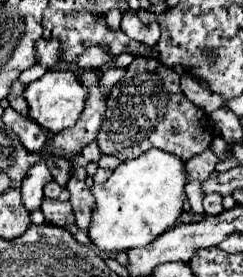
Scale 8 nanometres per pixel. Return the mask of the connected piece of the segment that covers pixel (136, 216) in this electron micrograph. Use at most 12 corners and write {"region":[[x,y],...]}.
{"region":[[150,148],[92,188],[88,236],[148,246],[184,210],[186,160]]}

